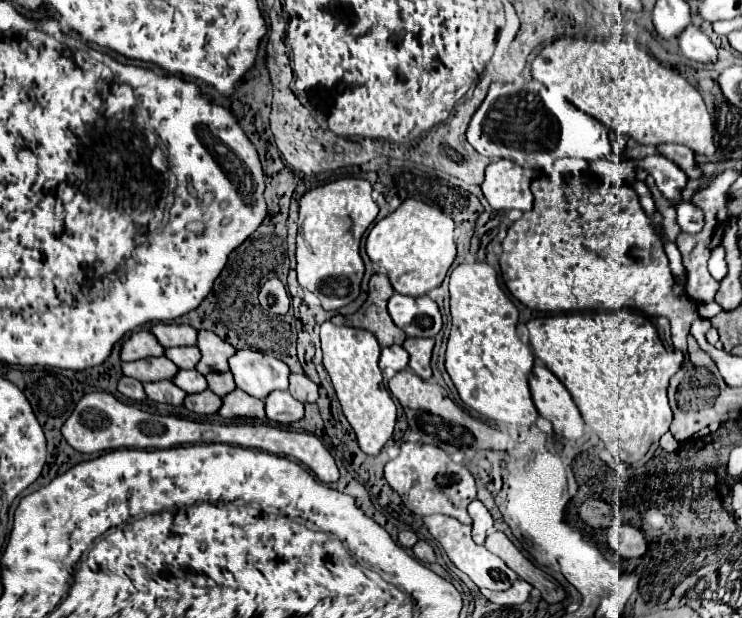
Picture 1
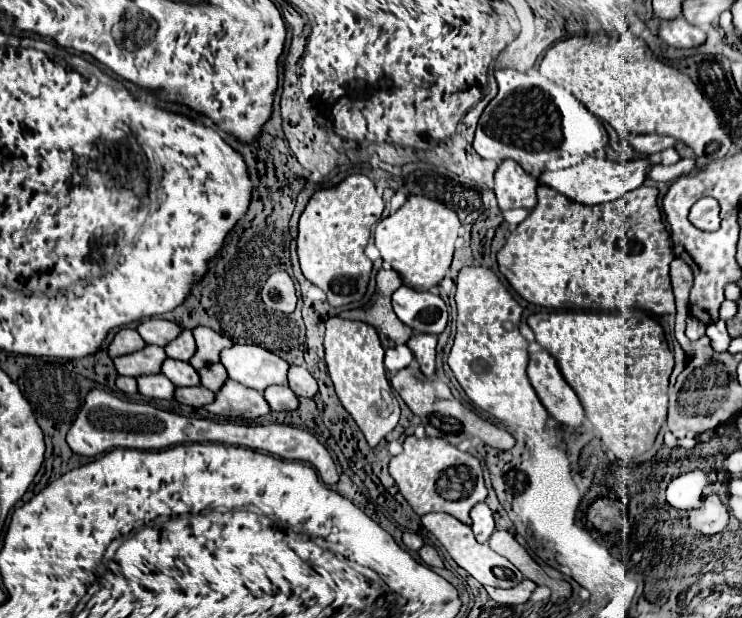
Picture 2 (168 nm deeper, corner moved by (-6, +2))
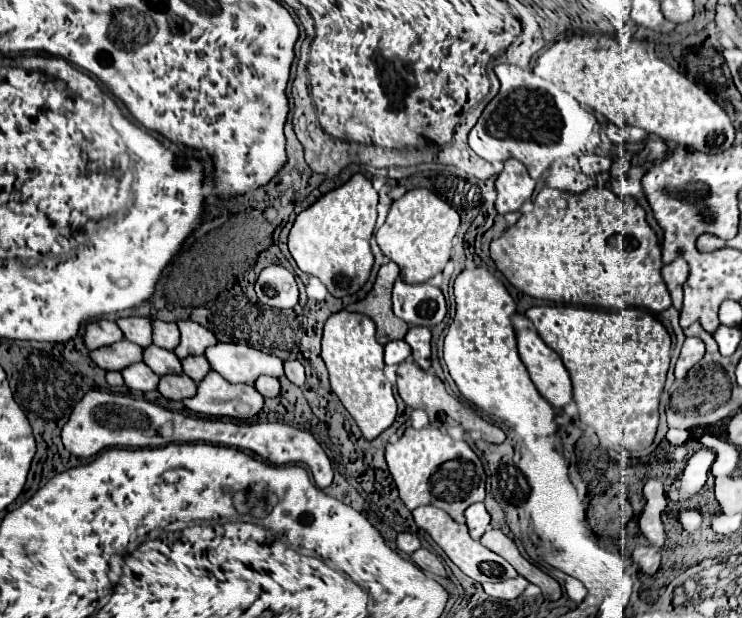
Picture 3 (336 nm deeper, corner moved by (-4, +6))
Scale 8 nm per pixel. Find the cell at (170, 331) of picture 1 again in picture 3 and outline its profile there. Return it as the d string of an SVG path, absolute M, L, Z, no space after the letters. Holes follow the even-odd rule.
M122 317L116 321L122 329L122 335L126 341L136 343L140 347L152 345L152 325L146 317Z

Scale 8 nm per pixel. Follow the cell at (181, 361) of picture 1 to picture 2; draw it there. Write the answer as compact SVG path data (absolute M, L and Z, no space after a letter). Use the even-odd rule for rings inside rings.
M184 329L172 343L168 343L164 347L166 355L170 359L178 359L178 361L190 361L190 357L196 353L196 343L192 337L192 331Z

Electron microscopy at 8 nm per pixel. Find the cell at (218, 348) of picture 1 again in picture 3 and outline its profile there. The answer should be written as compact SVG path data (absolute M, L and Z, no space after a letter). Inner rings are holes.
M178 321L178 329L180 329L180 343L178 349L174 349L174 353L180 359L190 355L202 355L206 347L218 343L214 333L210 333L208 329L204 329L194 321Z

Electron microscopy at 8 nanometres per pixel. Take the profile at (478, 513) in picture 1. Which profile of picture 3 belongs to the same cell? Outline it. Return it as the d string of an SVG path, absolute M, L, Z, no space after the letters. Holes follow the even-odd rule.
M474 503L466 509L466 525L470 529L472 539L480 539L484 535L486 527L490 525L490 515L488 515L484 503Z

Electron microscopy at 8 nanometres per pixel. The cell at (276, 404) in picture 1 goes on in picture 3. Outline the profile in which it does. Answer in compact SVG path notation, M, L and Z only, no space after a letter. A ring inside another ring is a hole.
M268 375L258 377L258 381L254 381L254 387L258 389L258 393L262 393L262 397L278 397L278 393L280 393L278 379L268 377Z

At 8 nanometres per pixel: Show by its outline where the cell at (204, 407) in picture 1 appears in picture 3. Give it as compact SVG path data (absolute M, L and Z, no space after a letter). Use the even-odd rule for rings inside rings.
M162 375L158 381L158 391L166 399L182 401L196 395L196 383L186 375Z

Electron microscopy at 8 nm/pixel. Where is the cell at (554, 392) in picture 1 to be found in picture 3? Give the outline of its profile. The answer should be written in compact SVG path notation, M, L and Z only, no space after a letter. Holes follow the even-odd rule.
M532 327L516 331L516 341L520 359L526 365L530 379L540 391L540 395L558 409L570 403L572 381L558 353L552 351Z

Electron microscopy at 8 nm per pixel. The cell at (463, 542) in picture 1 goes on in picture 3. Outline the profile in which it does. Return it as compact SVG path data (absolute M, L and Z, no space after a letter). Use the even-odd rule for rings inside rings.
M418 507L412 511L412 515L414 515L416 525L420 529L424 529L436 541L436 545L448 555L448 559L470 579L474 579L478 583L500 583L500 581L506 581L506 579L512 579L518 575L508 561L504 561L500 555L492 553L490 549L482 547L480 541L474 541L468 535L468 527L450 519L446 511L438 509L438 507Z

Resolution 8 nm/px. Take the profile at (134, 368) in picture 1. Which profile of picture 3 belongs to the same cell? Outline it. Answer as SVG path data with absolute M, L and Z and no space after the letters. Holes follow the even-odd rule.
M122 339L110 347L90 351L90 359L106 371L122 371L124 367L142 361L142 347Z

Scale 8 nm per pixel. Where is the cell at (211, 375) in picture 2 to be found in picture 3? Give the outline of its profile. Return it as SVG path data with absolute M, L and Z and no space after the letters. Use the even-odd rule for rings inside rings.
M186 357L186 359L182 359L182 371L198 383L210 371L210 365L208 365L206 357Z

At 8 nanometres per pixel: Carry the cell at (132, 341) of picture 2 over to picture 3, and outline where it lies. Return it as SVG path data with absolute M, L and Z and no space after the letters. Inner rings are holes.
M98 319L98 321L92 321L86 325L86 331L84 331L86 349L106 347L116 341L122 341L122 331L118 329L118 325L114 321Z

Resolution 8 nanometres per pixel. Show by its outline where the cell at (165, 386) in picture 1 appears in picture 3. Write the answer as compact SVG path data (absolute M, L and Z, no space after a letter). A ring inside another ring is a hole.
M134 363L134 365L128 365L126 369L120 371L122 377L124 377L124 383L126 387L130 389L136 389L136 391L154 391L156 385L158 385L158 375L154 371L150 371L148 365L144 363Z

